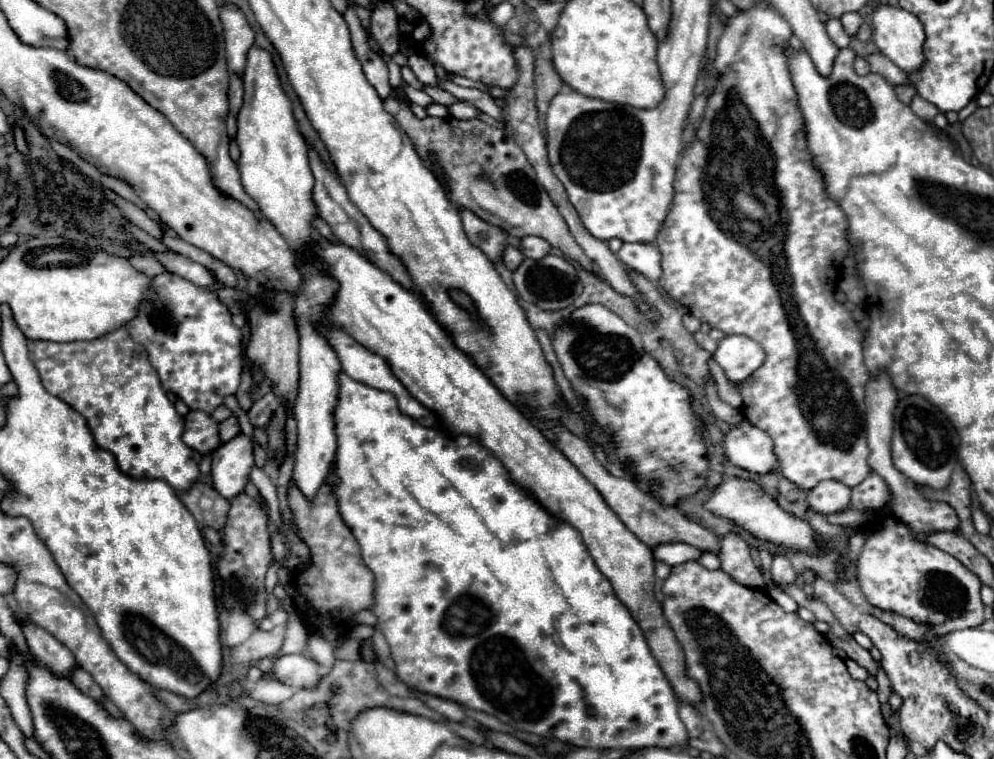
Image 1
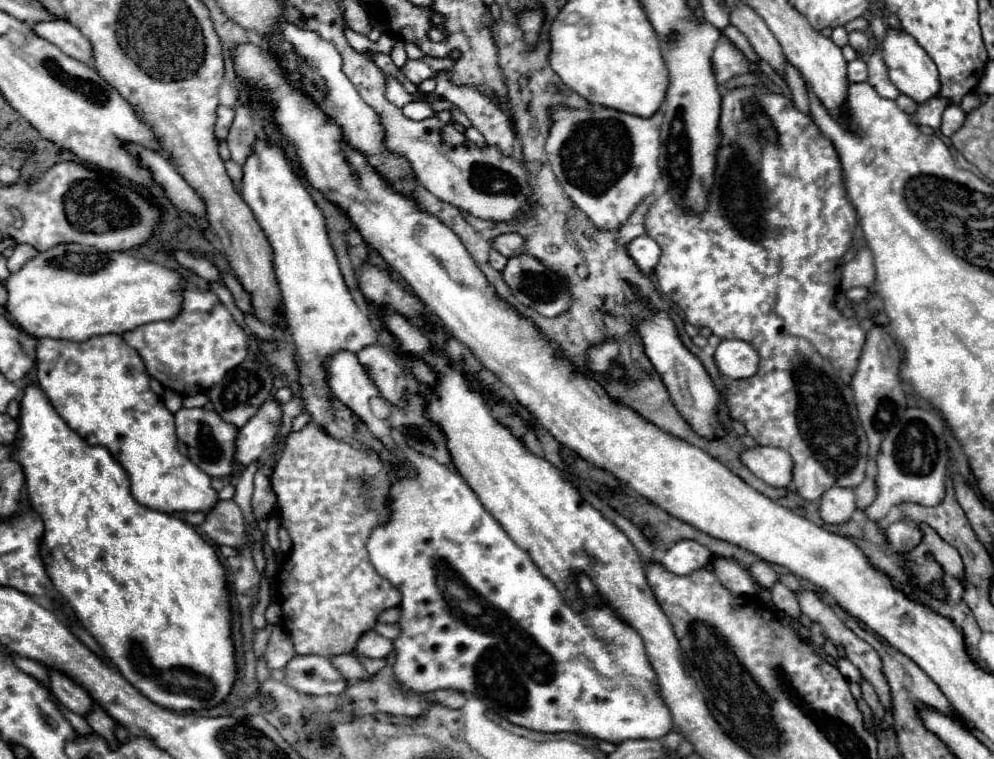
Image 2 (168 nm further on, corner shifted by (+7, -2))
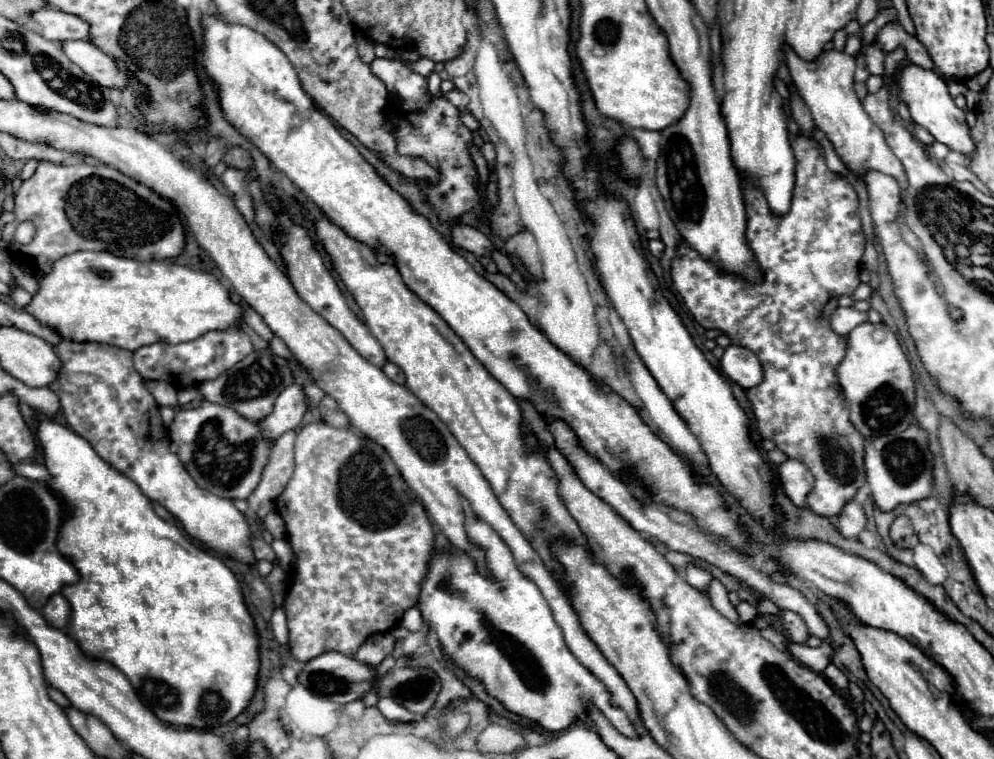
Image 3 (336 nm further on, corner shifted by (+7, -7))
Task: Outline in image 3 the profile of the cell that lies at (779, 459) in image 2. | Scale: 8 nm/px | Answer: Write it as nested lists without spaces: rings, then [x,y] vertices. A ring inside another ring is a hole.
[[[788,458],[786,462],[778,464],[776,470],[784,494],[796,506],[806,506],[806,494],[812,490],[812,474],[808,472],[808,468],[802,462]]]

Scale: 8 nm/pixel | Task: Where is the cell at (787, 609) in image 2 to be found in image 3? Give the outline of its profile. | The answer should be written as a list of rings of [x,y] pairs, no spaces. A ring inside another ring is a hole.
[[[782,610],[780,618],[782,618],[782,626],[790,634],[790,638],[798,644],[804,644],[804,640],[808,638],[808,628],[806,628],[804,620],[798,614],[790,612],[790,610]]]

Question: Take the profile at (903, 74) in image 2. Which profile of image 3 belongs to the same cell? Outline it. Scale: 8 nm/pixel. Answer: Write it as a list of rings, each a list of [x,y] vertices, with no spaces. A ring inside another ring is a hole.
[[[908,62],[904,64],[900,70],[898,70],[898,96],[902,98],[902,102],[908,104],[910,108],[910,114],[912,114],[912,120],[920,126],[924,126],[938,142],[946,144],[948,148],[960,152],[962,156],[970,156],[974,152],[974,144],[970,140],[970,134],[968,134],[968,124],[966,124],[966,112],[960,110],[952,96],[948,94],[948,84],[934,72],[934,70],[926,70],[926,68],[920,68],[918,64],[914,62]]]

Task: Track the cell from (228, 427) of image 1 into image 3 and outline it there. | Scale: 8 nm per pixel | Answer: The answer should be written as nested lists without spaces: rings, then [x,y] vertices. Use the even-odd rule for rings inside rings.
[[[266,348],[266,350],[254,350],[244,360],[240,360],[240,364],[232,366],[228,372],[220,374],[216,380],[202,382],[198,386],[198,392],[202,394],[204,400],[214,404],[224,404],[236,410],[246,420],[258,422],[272,412],[274,400],[290,384],[292,384],[292,372],[288,368],[286,358],[280,358],[270,348]]]

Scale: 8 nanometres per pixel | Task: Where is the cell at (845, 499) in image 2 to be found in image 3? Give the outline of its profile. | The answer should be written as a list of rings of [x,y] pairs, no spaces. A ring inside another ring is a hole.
[[[854,500],[844,504],[840,514],[834,518],[834,526],[842,536],[856,538],[866,528],[866,516],[864,516],[862,506],[856,504]]]

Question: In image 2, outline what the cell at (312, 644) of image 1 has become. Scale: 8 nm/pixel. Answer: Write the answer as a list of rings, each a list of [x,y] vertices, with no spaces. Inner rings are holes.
[[[354,655],[332,657],[332,663],[348,681],[352,681],[352,679],[370,679],[370,675],[366,673],[364,665]]]

